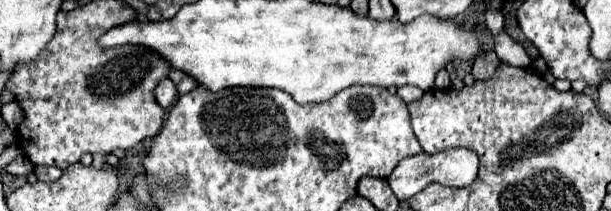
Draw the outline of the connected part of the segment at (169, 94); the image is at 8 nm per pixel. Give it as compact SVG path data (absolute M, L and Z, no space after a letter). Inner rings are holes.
M163 78L163 80L157 84L157 88L153 90L153 94L155 94L157 104L163 106L163 108L169 108L169 106L175 102L175 98L177 98L175 84L173 84L169 78Z

